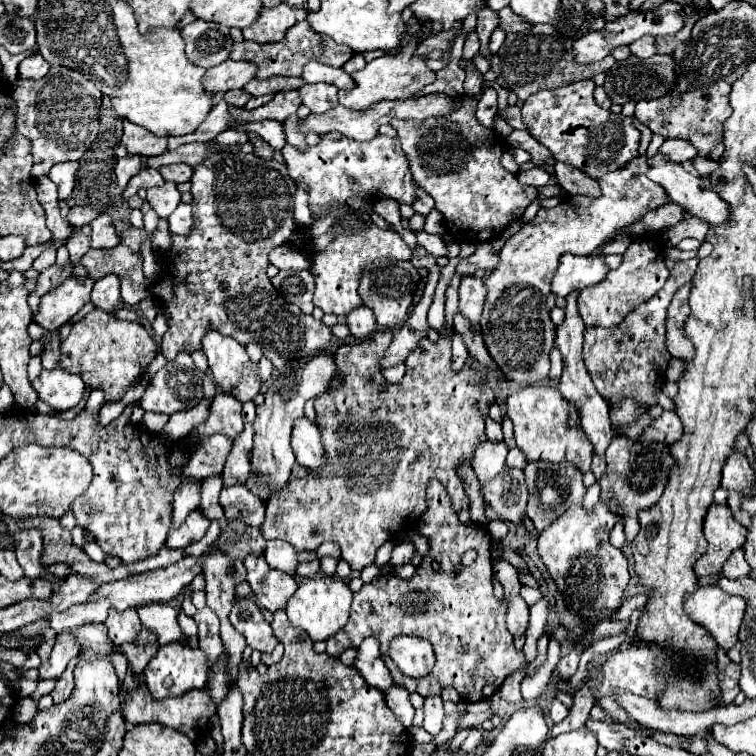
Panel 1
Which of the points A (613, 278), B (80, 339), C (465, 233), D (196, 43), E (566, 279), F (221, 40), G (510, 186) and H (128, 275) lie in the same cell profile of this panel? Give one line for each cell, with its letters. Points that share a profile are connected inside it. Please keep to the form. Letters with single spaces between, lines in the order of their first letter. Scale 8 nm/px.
A
B
C G
D F
E
H

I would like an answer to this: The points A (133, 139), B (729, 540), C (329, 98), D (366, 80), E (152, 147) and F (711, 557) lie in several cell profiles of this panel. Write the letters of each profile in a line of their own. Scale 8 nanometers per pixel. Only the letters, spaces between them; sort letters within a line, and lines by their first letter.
A E
B F
C
D

